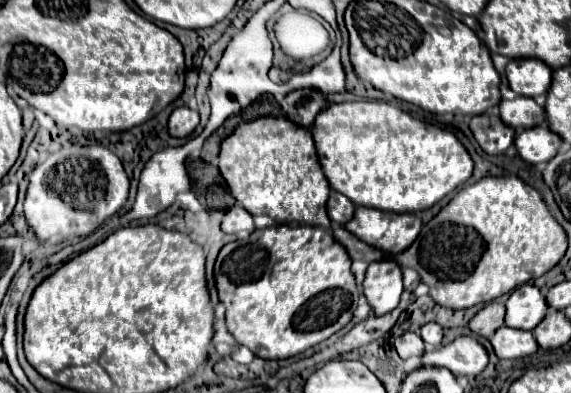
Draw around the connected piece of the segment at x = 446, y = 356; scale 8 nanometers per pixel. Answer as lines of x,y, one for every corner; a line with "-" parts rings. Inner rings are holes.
460,336
452,344
422,356
422,366
446,366
454,376
478,376
488,364
488,350
474,336

